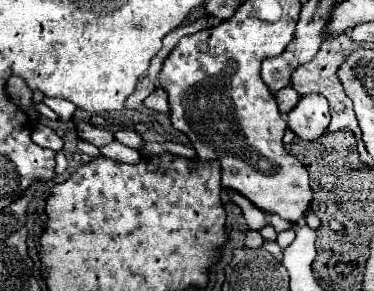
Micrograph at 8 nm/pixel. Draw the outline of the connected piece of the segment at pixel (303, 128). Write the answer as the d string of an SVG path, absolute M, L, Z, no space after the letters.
M308 94L302 96L298 106L286 116L288 128L302 140L320 138L330 124L330 108L324 96Z

